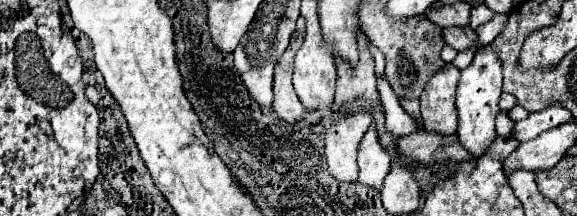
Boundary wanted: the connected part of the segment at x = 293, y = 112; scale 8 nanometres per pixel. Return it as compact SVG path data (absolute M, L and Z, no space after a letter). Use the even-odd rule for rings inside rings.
M299 16L297 26L295 26L295 34L293 34L287 50L279 58L279 62L275 66L275 76L273 76L273 110L279 114L279 118L283 118L287 122L301 120L301 116L305 112L305 108L299 102L299 98L293 90L293 84L291 84L293 56L295 56L297 48L301 46L303 36L305 36L305 18Z

